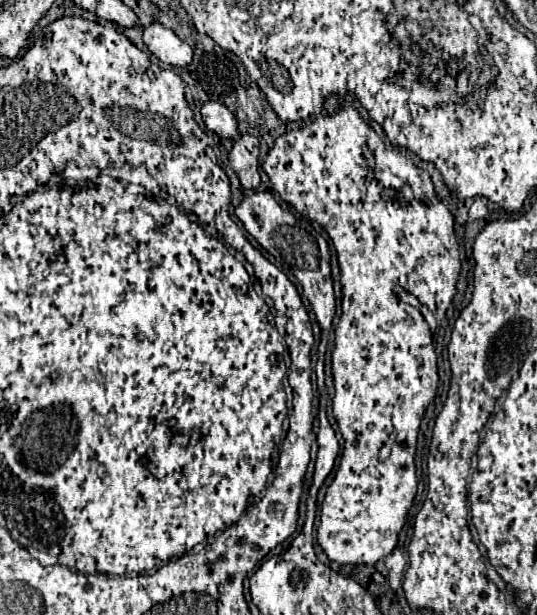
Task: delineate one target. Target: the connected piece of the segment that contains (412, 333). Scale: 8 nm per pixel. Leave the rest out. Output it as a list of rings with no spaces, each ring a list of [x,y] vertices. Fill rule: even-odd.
[[[349,101],[341,103],[337,113],[319,115],[311,125],[279,135],[273,147],[269,149],[267,157],[263,159],[263,169],[269,175],[273,189],[283,201],[293,205],[311,221],[317,221],[329,233],[337,249],[341,273],[343,301],[341,319],[335,329],[331,369],[335,381],[333,417],[345,439],[345,449],[335,479],[325,491],[325,499],[321,505],[321,523],[317,529],[317,543],[331,561],[337,561],[341,565],[375,565],[395,549],[399,531],[405,525],[407,511],[417,493],[417,475],[413,463],[417,433],[421,417],[427,405],[433,401],[439,381],[433,335],[419,307],[427,307],[440,322],[445,318],[447,307],[457,295],[461,259],[459,245],[455,239],[455,219],[449,207],[437,197],[433,183],[421,189],[419,169],[413,165],[413,159],[407,153],[403,155],[401,151],[387,149],[379,133],[371,127],[371,123],[363,121],[359,111]],[[407,183],[415,189],[411,201],[401,201],[399,195],[397,199],[381,197],[381,191],[385,187],[401,191],[401,187],[405,187]],[[399,289],[415,297],[415,301],[401,301],[401,295],[397,293]],[[391,433],[397,433],[397,437],[389,455],[389,463],[387,459],[385,463],[379,463],[377,453],[387,441],[387,435]]]

